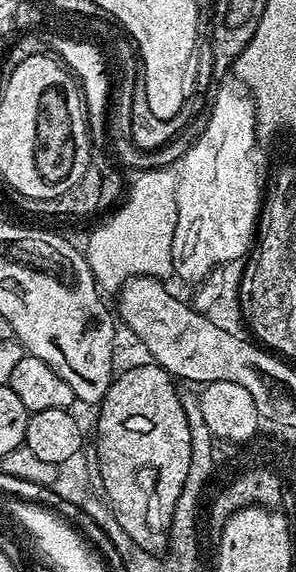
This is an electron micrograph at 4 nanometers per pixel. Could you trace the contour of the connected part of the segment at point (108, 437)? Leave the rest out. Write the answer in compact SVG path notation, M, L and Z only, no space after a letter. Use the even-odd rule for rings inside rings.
M155 363L117 372L106 395L100 400L94 428L100 481L104 484L104 493L108 496L109 503L112 504L111 512L119 526L138 547L157 555L163 554L169 548L174 507L182 492L190 464L189 424L180 402L181 390L176 390L175 384L177 382L172 374Z

